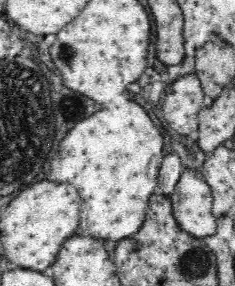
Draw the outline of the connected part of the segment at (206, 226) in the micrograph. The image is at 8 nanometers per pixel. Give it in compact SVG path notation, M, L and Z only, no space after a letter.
M185 168L168 197L173 216L186 233L202 239L217 233L217 218L211 208L213 195L200 172Z

